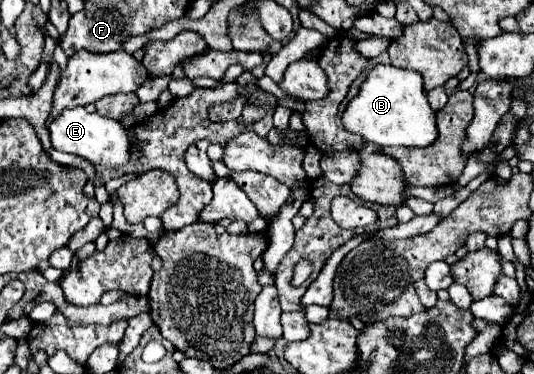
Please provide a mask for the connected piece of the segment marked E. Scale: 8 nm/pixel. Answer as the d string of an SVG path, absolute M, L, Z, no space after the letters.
M78 106L78 108L64 108L58 116L54 116L46 124L46 128L50 132L54 150L76 154L92 164L104 164L104 166L122 166L128 162L130 140L126 128L118 120L102 118L98 112L88 114L82 106Z

